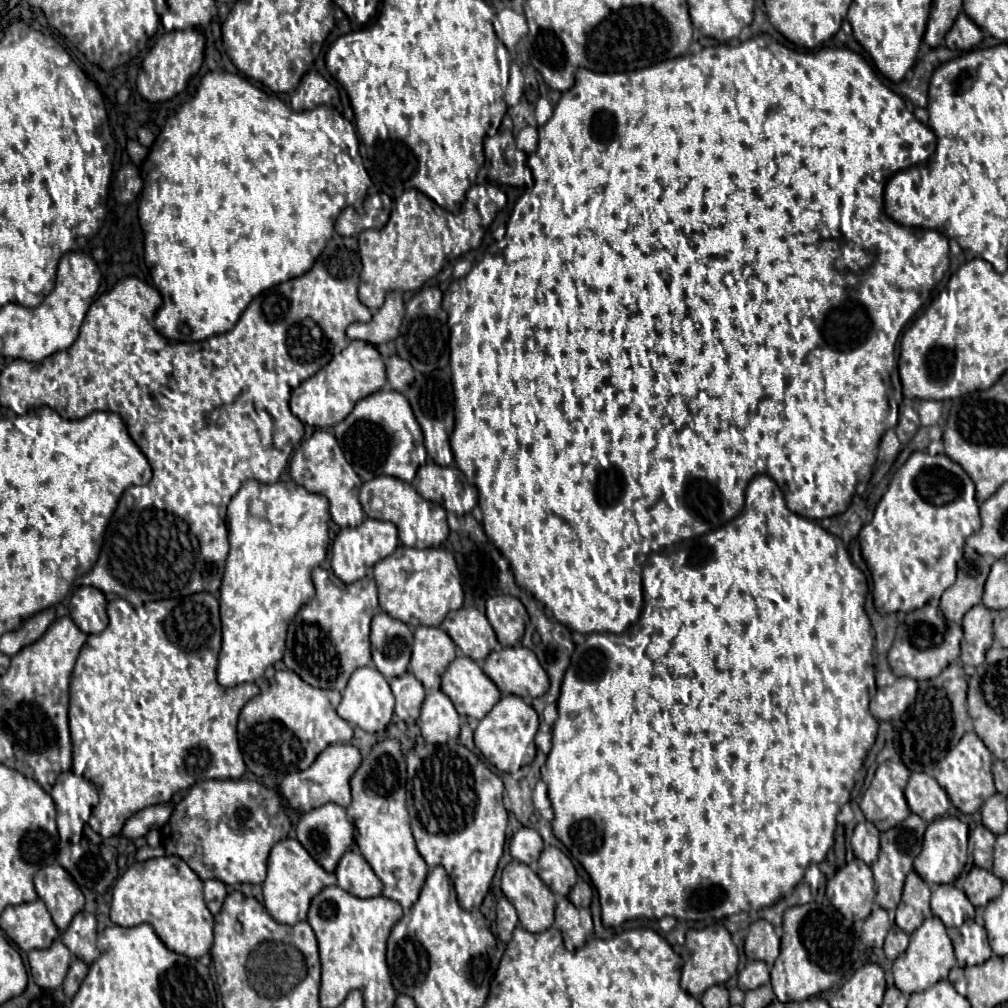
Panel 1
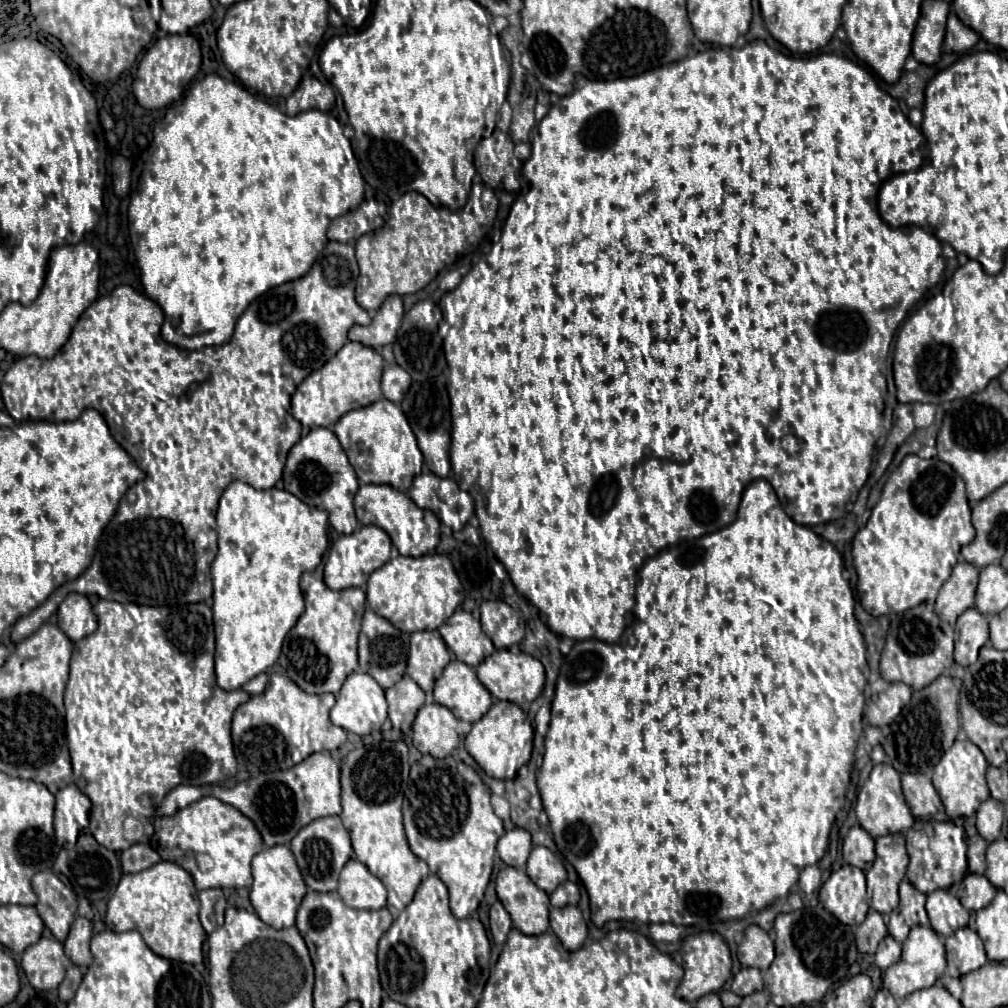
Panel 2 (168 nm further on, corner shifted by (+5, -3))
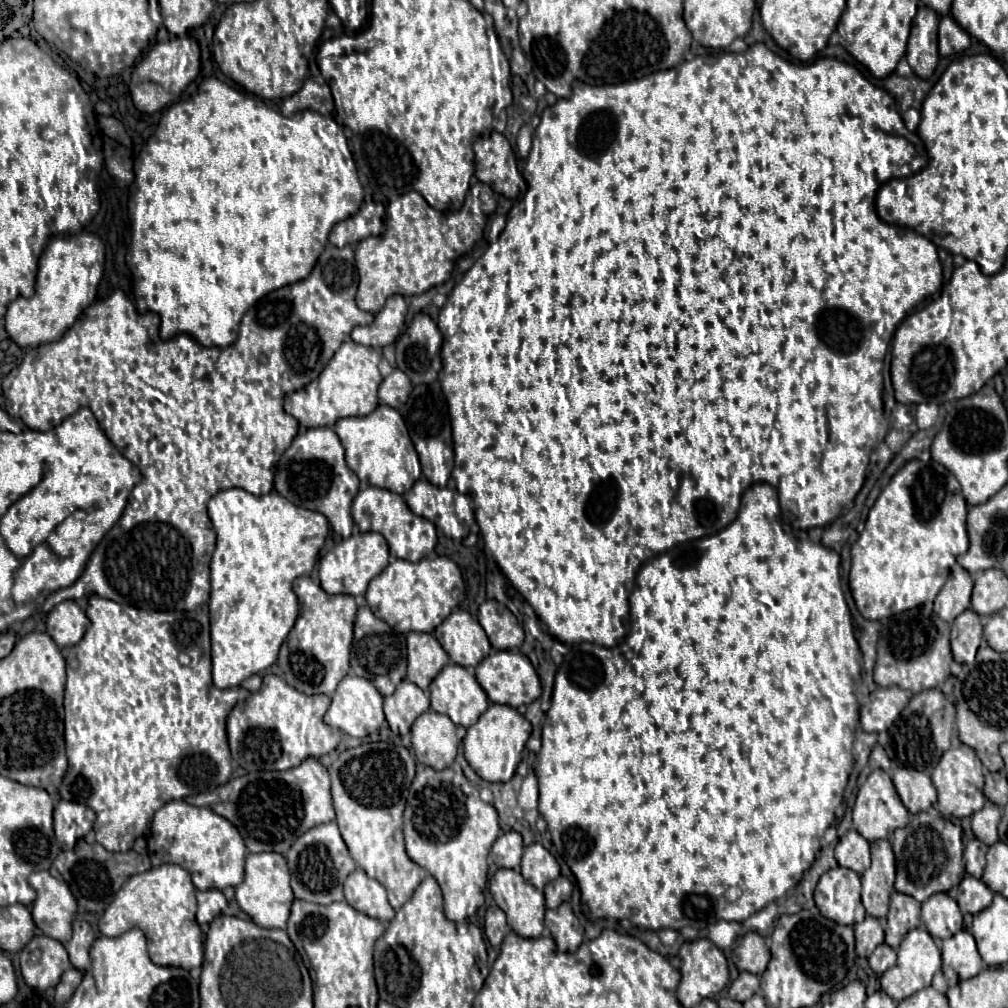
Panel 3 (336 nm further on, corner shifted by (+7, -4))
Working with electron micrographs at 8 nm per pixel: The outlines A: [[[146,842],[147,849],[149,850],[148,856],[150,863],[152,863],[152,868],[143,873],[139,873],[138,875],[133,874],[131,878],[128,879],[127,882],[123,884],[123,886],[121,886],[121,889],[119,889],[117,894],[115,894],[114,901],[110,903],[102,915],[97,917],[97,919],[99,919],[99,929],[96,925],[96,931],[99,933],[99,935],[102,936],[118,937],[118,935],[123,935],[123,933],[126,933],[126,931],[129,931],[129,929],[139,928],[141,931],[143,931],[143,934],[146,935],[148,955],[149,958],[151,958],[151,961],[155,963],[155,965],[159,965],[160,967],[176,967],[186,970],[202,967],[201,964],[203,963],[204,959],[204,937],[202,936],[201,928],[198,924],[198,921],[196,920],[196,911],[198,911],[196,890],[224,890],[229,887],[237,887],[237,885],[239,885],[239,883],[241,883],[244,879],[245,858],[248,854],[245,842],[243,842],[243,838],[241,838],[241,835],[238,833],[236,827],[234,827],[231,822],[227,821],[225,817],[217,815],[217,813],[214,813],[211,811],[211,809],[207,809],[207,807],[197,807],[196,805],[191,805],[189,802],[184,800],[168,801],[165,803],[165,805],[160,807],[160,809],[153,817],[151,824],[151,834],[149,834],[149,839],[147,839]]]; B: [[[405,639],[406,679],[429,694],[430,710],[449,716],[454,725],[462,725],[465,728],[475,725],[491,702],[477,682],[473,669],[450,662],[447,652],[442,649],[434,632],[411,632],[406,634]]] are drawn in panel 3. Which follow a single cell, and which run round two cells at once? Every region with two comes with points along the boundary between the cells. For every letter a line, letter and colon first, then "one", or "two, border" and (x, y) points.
A: two, border (152, 867), (164, 862), (178, 864), (189, 874), (192, 885), (196, 889)
B: two, border (450, 662), (432, 679), (428, 687), (429, 693)

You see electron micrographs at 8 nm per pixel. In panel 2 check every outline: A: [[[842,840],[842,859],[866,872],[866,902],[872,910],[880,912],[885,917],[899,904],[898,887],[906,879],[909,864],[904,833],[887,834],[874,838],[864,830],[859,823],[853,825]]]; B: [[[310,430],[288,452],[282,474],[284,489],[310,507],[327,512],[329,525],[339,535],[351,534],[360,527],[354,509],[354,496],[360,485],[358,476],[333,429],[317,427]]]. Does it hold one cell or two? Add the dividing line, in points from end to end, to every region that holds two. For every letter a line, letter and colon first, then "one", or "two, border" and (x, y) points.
A: two, border (874, 838), (874, 861), (866, 872)
B: one

